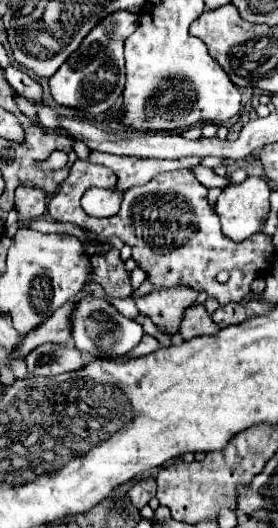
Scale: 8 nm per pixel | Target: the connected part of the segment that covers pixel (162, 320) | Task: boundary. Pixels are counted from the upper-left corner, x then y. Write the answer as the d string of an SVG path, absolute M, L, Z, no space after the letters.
M180 285L180 289L166 289L162 293L138 297L136 307L140 315L150 317L162 333L172 337L180 331L184 311L196 303L196 297L198 293L194 293L194 289Z

